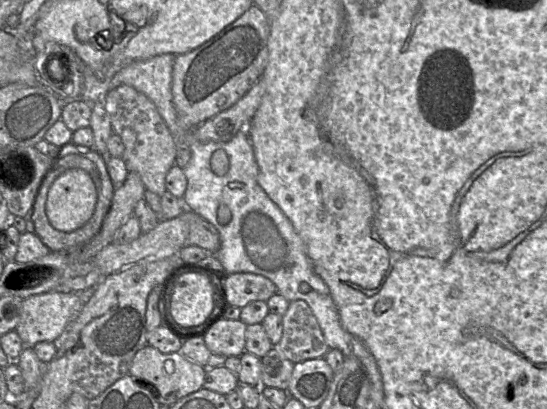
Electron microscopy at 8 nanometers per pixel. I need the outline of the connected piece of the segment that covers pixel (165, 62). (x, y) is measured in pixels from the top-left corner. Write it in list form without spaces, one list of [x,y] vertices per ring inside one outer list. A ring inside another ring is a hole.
[[[163,54],[134,61],[115,74],[112,88],[124,84],[146,95],[156,106],[175,140],[182,141],[184,133],[191,130],[181,129],[173,104],[172,71],[176,56]]]

